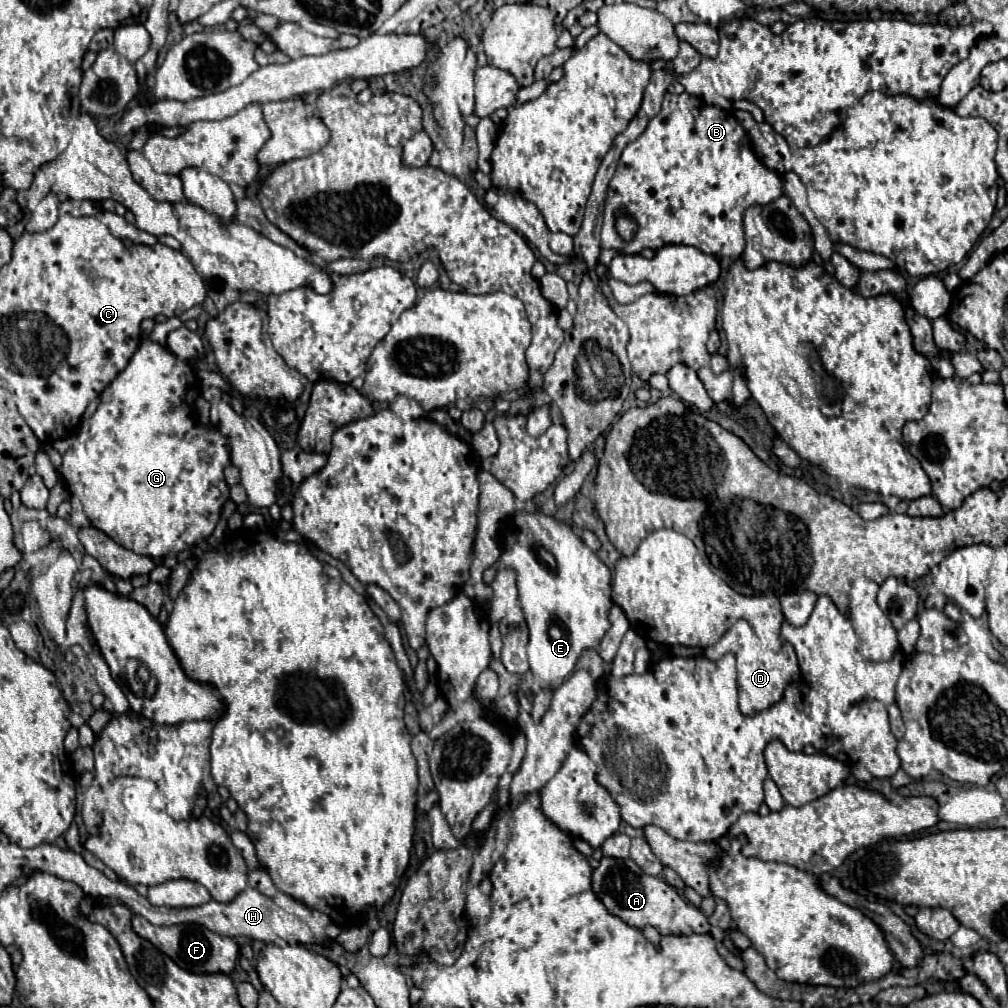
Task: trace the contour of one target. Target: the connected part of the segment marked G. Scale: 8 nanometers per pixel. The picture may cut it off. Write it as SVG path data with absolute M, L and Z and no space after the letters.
M145 339L139 349L135 351L135 355L131 357L129 365L123 369L123 373L119 373L119 377L115 377L115 381L111 381L111 385L103 391L101 395L101 405L97 407L97 411L81 422L81 430L73 437L73 445L67 449L67 453L63 455L63 467L61 467L61 477L65 479L65 485L69 491L73 491L77 495L77 499L83 505L85 515L89 517L91 525L99 531L103 531L105 535L109 535L115 543L135 551L137 555L145 555L151 559L165 559L165 557L175 557L179 555L185 547L193 547L195 543L199 543L201 539L207 539L215 525L221 519L221 511L223 505L229 501L229 485L225 481L225 467L231 465L231 449L227 443L227 437L217 431L215 427L209 425L201 425L190 417L193 409L187 400L187 391L189 391L189 376L195 376L191 369L183 359L175 357L167 347L153 343L149 339Z

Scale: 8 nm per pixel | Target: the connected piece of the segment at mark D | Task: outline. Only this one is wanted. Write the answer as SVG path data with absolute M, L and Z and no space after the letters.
M737 621L727 629L727 633L711 647L705 649L707 659L721 659L725 653L733 653L737 657L737 685L739 685L739 709L745 715L757 715L779 703L783 699L785 689L801 679L801 669L795 657L793 647L783 647L775 655L765 655L757 635L749 629L747 621Z

